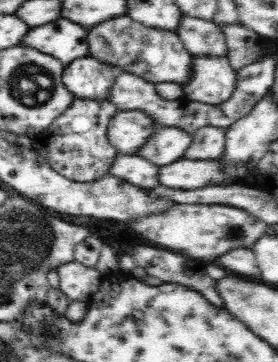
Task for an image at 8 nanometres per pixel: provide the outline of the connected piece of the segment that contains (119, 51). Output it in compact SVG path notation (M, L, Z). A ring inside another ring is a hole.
M128 16L115 17L89 27L88 43L91 56L97 60L115 65L120 70L149 80L152 84L177 82L185 85L193 75L193 54L184 47L177 34L147 27Z

